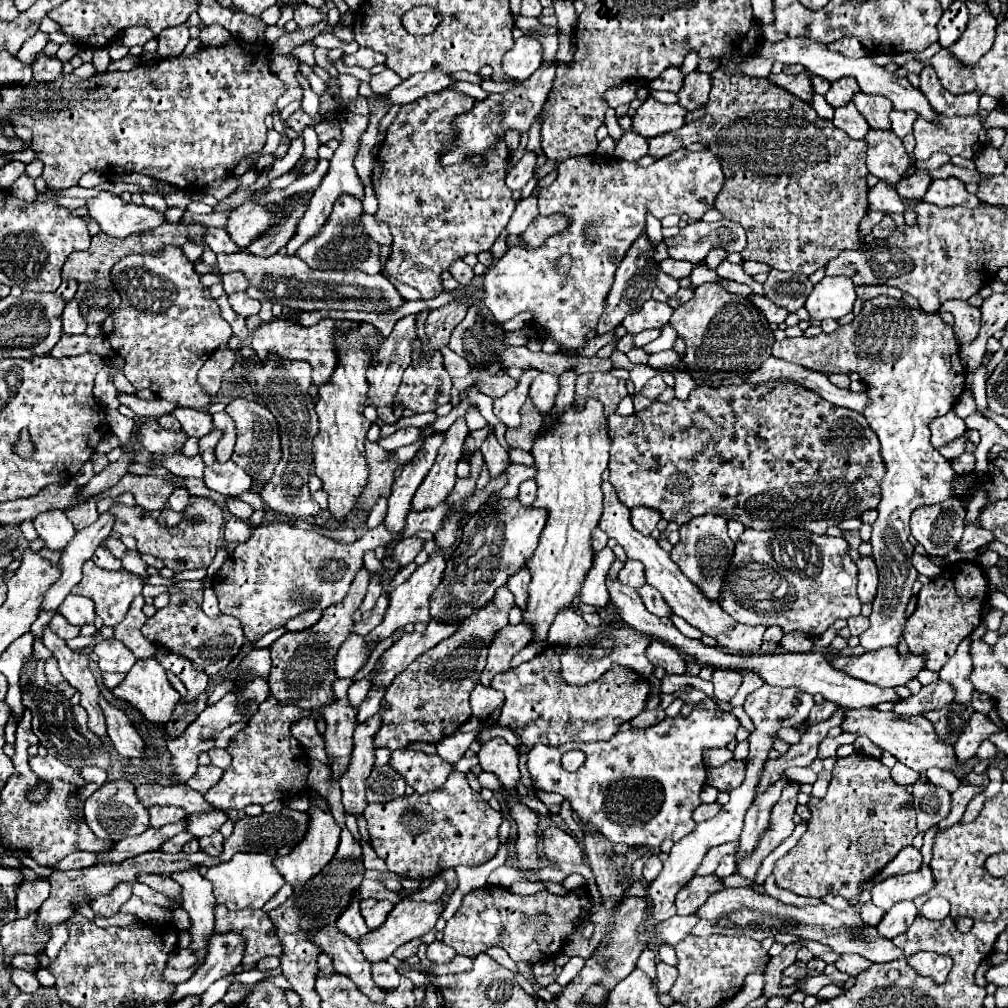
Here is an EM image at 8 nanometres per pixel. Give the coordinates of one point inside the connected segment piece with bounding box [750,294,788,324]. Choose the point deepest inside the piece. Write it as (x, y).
(773, 313)

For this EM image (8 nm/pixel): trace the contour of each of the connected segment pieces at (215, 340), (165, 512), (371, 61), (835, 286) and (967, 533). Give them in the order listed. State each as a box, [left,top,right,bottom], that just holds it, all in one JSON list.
[[102,246,232,410],[158,506,184,526],[350,48,386,68],[806,276,856,320],[956,522,994,552]]

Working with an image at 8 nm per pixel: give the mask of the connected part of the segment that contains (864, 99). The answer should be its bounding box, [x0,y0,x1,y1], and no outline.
[852,92,892,130]

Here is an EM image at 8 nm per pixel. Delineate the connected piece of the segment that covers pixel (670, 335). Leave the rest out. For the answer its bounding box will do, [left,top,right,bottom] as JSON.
[644,324,678,354]

